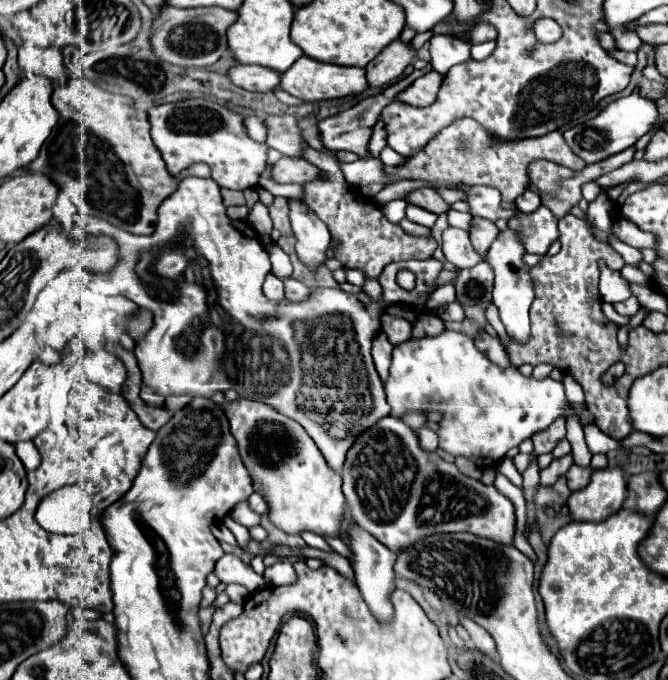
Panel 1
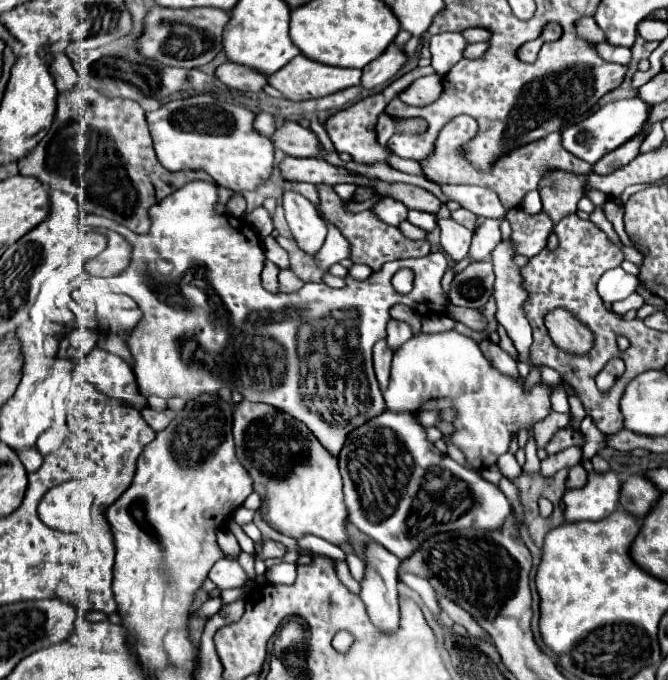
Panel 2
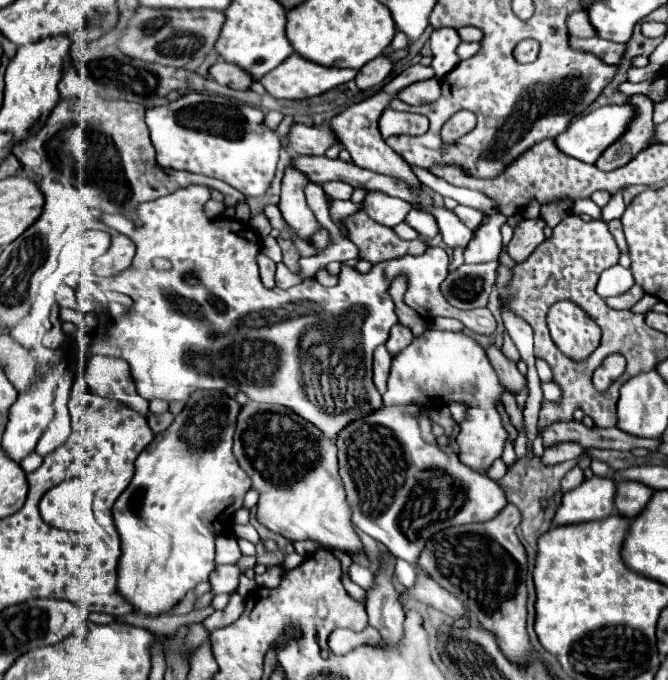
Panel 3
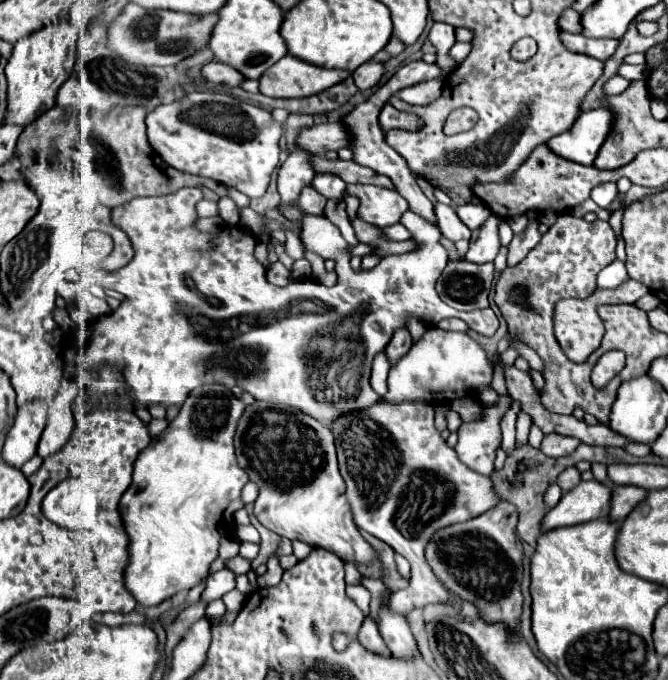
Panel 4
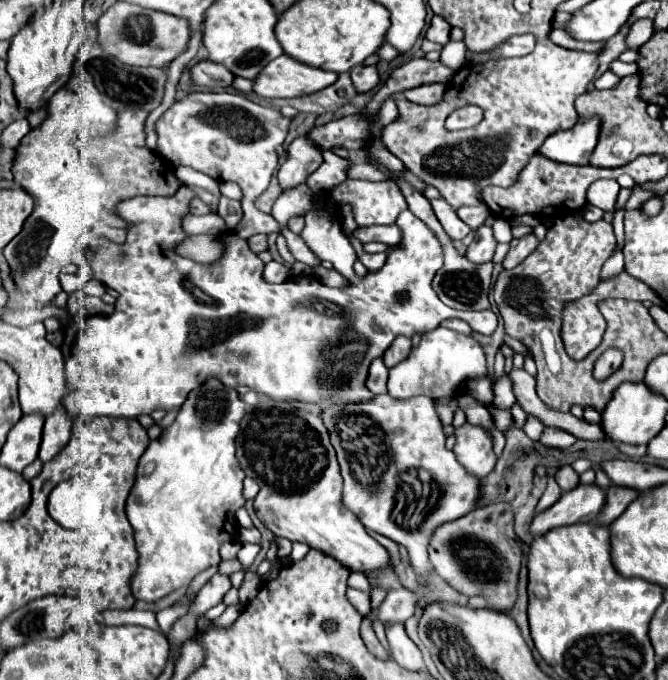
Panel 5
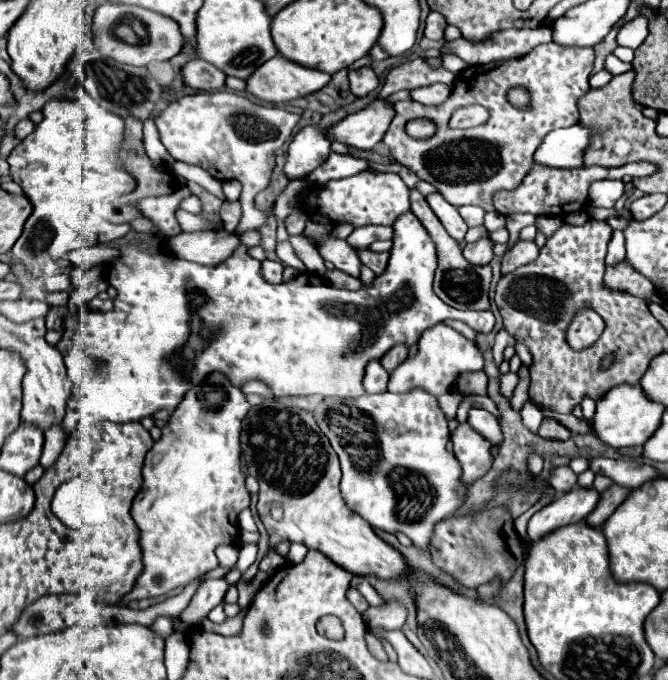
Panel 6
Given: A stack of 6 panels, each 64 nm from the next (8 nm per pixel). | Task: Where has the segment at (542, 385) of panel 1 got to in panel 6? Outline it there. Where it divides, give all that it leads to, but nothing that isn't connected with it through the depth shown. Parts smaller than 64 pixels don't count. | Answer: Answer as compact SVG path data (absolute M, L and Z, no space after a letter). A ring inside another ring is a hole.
M436 324L420 336L418 352L414 356L408 356L396 368L396 372L390 374L388 392L406 394L414 388L420 388L420 390L426 390L434 396L440 396L440 394L448 392L450 384L454 382L456 376L450 376L452 372L476 372L482 368L484 368L484 358L482 358L482 352L474 340L464 338L460 332L456 332L454 328L450 328L446 324ZM468 424L458 426L450 434L450 438L454 442L454 456L458 458L462 472L464 472L464 482L472 484L474 480L482 478L494 462L492 452L490 452L492 444Z

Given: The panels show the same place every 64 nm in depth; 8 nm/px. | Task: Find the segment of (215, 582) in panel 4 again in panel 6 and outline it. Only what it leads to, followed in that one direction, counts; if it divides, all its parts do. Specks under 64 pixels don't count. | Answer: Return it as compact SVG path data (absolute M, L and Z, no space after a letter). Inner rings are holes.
M208 578L200 584L198 592L194 594L190 606L180 614L180 620L184 620L190 626L196 626L214 606L218 606L224 600L224 594L228 590L228 582L224 578Z

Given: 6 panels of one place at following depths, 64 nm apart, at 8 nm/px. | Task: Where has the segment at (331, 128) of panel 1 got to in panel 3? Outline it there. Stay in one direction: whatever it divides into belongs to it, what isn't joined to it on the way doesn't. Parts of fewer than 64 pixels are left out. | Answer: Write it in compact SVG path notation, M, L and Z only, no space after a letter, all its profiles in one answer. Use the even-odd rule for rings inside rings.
M416 64L408 70L404 70L402 74L398 74L396 78L392 78L380 92L376 92L374 96L358 102L358 104L352 104L350 108L346 108L344 112L340 112L338 116L334 116L330 120L330 128L336 136L336 140L342 144L342 148L346 148L350 154L352 154L352 162L358 164L360 168L366 168L366 170L374 170L374 172L380 172L380 174L390 174L394 178L400 178L408 184L412 184L414 188L420 186L418 178L412 174L410 166L392 150L388 148L388 144L382 140L380 136L380 130L378 130L378 118L380 114L384 112L384 108L390 104L390 100L394 98L394 94L398 94L402 88L418 82L418 80L424 80L424 78L432 78L434 72L430 66L422 66L422 64Z

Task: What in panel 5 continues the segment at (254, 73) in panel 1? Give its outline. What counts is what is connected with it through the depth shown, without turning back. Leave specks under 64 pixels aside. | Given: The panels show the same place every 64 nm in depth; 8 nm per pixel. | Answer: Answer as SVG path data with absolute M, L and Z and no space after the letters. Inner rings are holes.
M210 60L198 62L192 66L192 80L200 86L210 86L210 88L230 88L234 82L234 74L228 72L226 66L214 64Z

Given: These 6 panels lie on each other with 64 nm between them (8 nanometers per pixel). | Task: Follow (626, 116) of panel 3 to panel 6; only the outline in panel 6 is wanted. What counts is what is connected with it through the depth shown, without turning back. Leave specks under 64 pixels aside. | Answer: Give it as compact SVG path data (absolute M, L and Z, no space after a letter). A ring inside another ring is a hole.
M582 124L550 132L536 150L536 162L556 168L580 168L592 130Z

